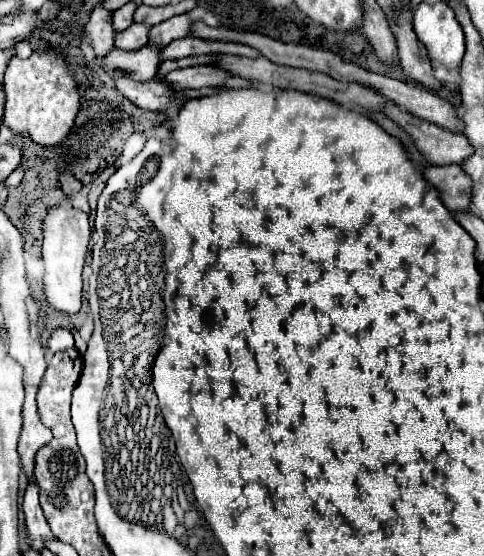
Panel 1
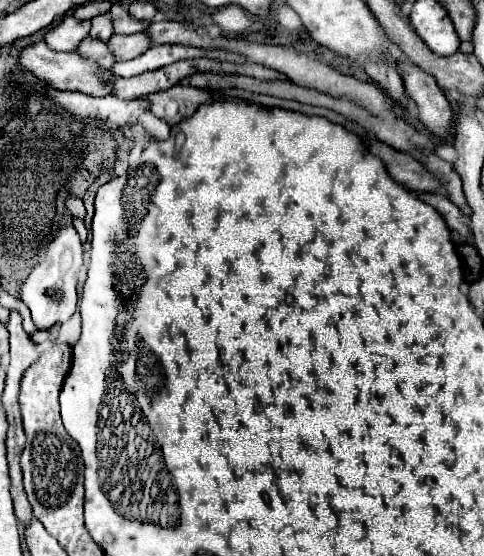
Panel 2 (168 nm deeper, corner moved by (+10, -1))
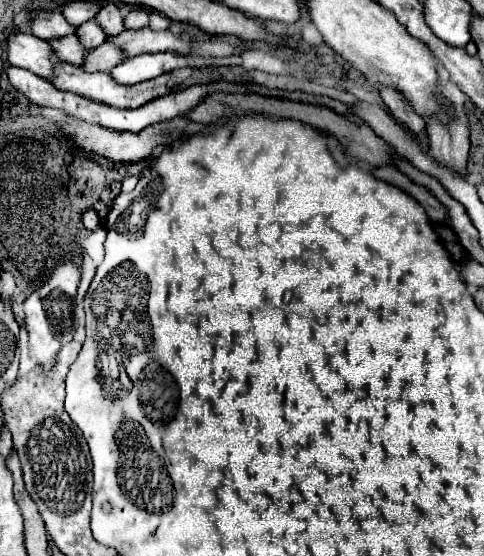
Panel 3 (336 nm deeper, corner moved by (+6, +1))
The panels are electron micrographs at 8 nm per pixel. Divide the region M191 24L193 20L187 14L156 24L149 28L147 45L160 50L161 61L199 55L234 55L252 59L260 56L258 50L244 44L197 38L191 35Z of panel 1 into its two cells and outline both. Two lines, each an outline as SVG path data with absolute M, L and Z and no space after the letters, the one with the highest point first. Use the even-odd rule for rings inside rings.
M187 14L174 16L165 22L156 24L149 28L149 42L147 45L157 48L157 50L165 48L177 38L190 36L191 24L193 24L193 20Z
M193 35L177 38L159 52L161 61L199 55L234 55L254 59L260 56L260 52L237 42L203 40Z

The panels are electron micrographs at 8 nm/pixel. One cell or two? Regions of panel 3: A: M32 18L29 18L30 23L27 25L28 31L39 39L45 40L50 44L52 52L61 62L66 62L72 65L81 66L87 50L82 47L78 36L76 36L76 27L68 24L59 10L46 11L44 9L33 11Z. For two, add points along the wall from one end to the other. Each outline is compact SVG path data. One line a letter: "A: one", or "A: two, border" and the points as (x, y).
A: two, border (74, 34), (68, 33), (46, 41)

